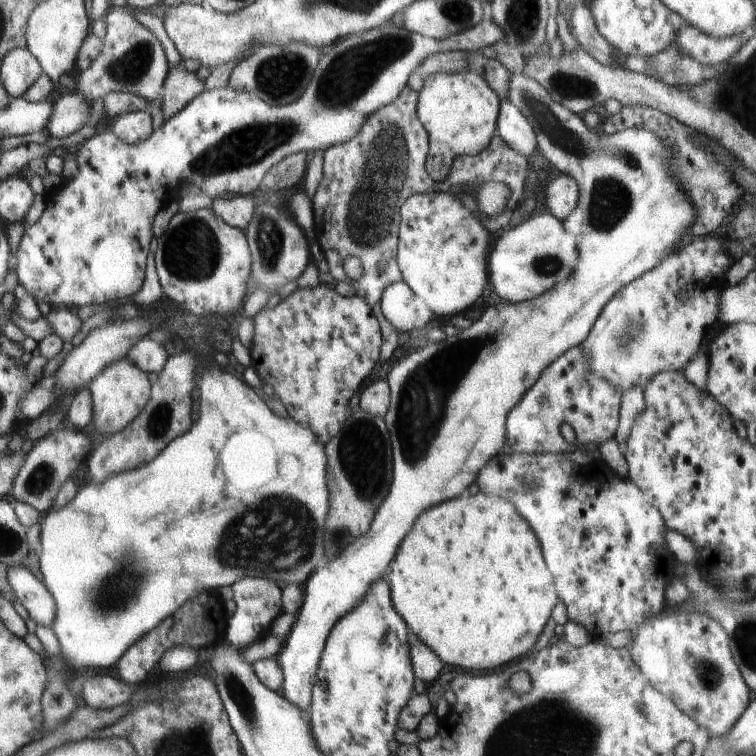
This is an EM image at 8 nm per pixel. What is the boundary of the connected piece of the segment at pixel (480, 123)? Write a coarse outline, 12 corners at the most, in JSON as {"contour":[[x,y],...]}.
{"contour":[[472,70],[423,76],[432,178],[487,150],[502,100]]}

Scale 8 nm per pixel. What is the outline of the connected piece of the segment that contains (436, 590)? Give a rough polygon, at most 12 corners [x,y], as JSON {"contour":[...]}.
{"contour":[[481,492],[424,512],[385,581],[443,664],[532,650],[540,542]]}

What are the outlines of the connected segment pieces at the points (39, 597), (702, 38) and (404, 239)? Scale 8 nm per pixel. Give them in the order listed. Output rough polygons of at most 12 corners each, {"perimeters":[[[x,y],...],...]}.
{"perimeters":[[[26,565],[8,572],[16,598],[36,625],[58,613],[47,586]],[[686,23],[674,45],[704,66],[716,68],[749,41],[736,34],[714,38]],[[448,192],[400,211],[403,282],[434,315],[474,306],[487,223]]]}

